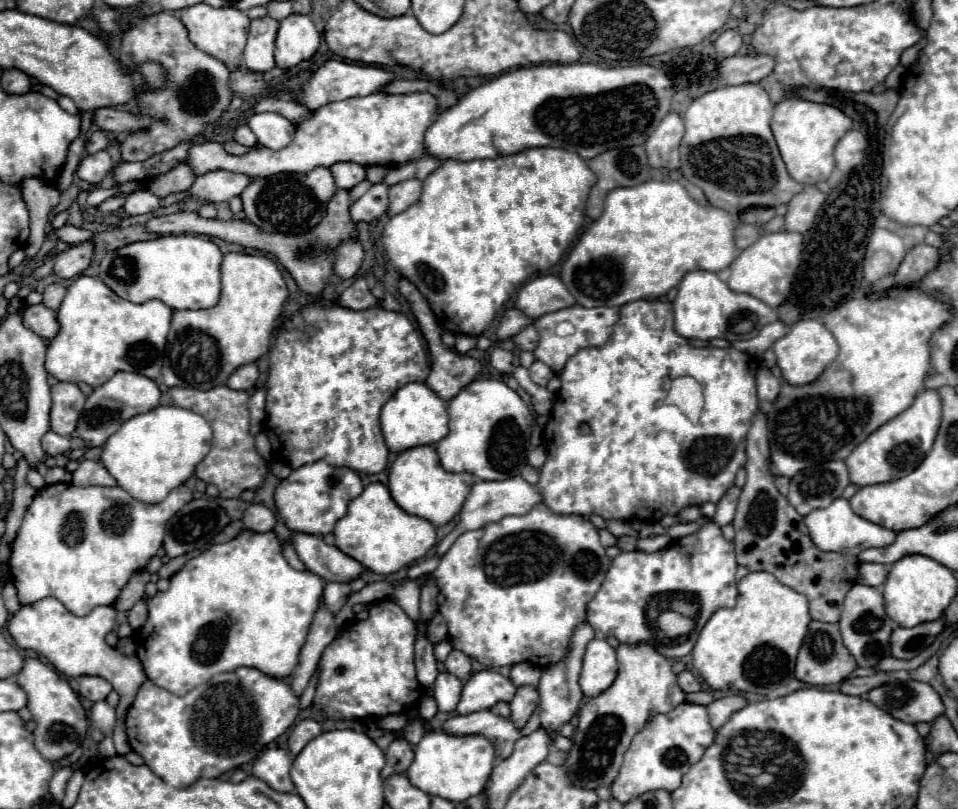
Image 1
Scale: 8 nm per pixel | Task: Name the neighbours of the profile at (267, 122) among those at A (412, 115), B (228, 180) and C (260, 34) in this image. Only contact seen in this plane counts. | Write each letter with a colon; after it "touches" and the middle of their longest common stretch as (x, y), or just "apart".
A: touches (281, 147)
B: apart
C: apart

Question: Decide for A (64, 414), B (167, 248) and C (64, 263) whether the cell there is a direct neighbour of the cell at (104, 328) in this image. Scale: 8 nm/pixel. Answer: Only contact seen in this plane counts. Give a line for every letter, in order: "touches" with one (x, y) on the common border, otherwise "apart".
A: touches (66, 381)
B: touches (127, 299)
C: touches (77, 276)

